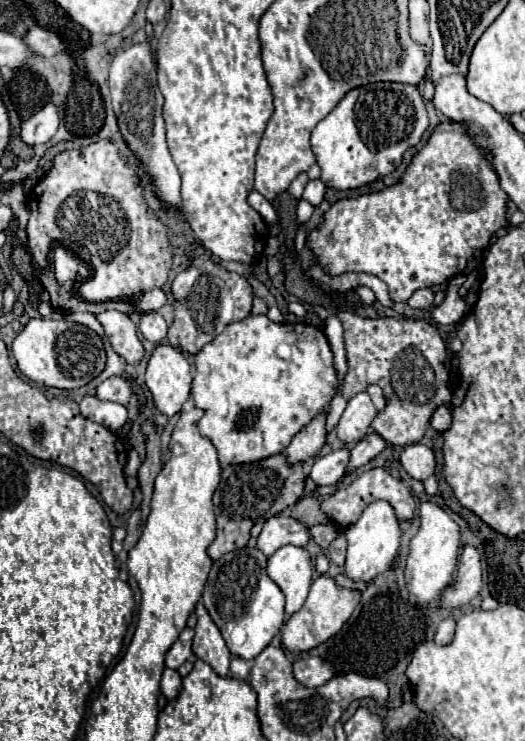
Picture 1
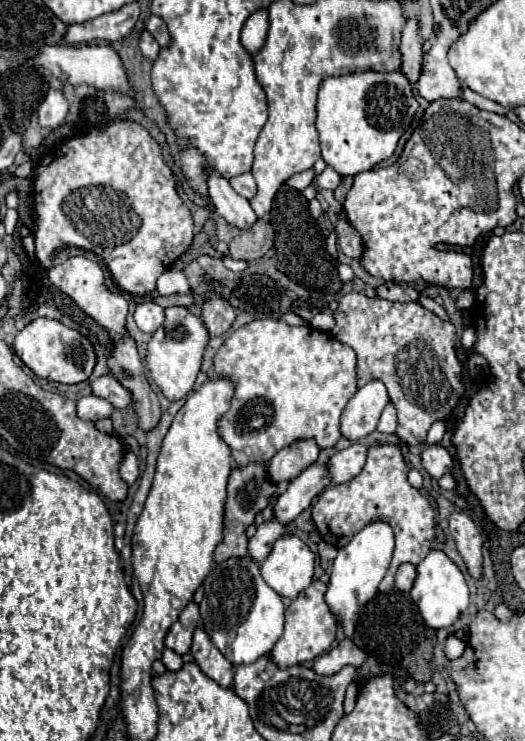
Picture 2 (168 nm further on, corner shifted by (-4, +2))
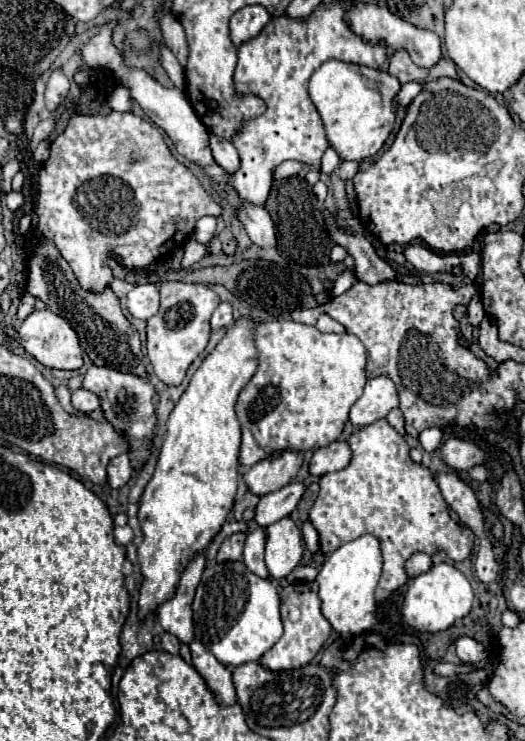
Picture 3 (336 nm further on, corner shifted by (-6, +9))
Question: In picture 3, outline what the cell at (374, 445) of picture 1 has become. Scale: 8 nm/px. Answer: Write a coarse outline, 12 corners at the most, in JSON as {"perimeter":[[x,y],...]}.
{"perimeter":[[338,441],[312,455],[310,473],[326,475],[348,467],[352,449]]}

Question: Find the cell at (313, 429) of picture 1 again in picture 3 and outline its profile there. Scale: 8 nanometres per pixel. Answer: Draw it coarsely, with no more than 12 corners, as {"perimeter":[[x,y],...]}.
{"perimeter":[[282,451],[252,465],[244,481],[266,495],[294,481],[302,451]]}

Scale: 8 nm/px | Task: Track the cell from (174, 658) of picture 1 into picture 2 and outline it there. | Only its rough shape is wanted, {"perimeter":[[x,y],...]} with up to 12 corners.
{"perimeter":[[188,602],[166,634],[166,648],[190,652],[198,604]]}

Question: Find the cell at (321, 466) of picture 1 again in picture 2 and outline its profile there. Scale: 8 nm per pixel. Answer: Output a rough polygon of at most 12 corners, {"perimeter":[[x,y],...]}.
{"perimeter":[[326,464],[308,466],[274,502],[290,524],[330,484]]}

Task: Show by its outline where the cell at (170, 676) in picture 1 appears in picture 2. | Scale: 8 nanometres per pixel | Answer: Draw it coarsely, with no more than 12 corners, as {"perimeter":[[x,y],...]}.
{"perimeter":[[170,650],[162,652],[162,662],[168,670],[180,670],[180,654]]}

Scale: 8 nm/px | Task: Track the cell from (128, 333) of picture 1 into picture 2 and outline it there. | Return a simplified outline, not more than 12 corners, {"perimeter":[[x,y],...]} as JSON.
{"perimeter":[[74,256],[48,272],[110,334],[126,334],[126,298],[98,262]]}

